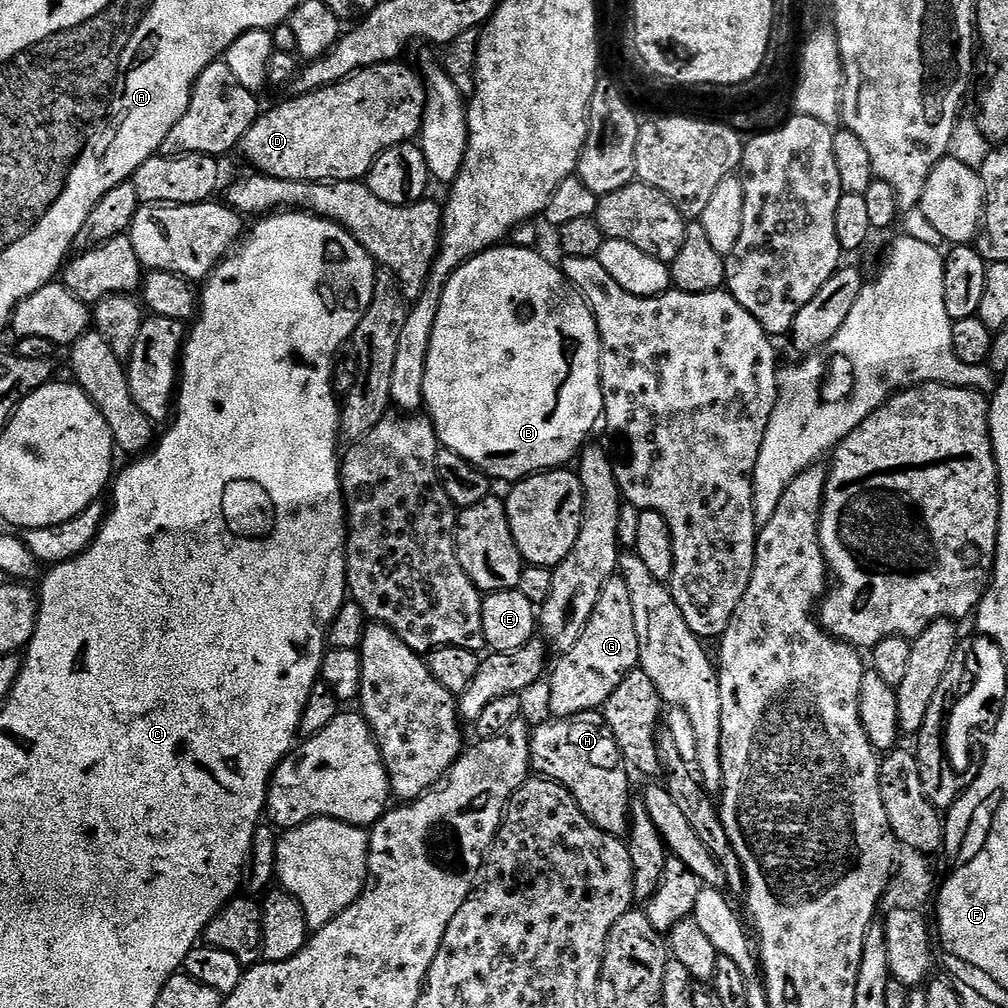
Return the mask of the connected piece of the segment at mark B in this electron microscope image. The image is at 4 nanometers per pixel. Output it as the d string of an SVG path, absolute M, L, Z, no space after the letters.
M497 246L489 248L487 252L479 252L473 260L467 260L460 269L448 278L448 285L444 287L444 293L440 299L438 306L438 318L434 322L434 334L430 334L430 350L426 358L426 382L424 383L424 408L430 417L432 424L436 427L436 436L440 439L441 445L448 448L454 454L458 454L462 458L466 458L466 462L470 462L474 466L478 466L485 474L491 476L493 481L508 480L507 482L519 482L526 476L534 476L538 472L547 472L555 470L561 466L567 465L568 459L575 457L589 443L592 431L596 428L596 423L601 423L604 416L604 391L602 390L602 382L600 381L600 335L598 334L598 326L596 325L596 315L592 309L588 307L588 301L580 295L580 291L565 278L563 271L559 267L556 268L544 256L539 256L532 246L511 246L512 248L504 248L505 246Z

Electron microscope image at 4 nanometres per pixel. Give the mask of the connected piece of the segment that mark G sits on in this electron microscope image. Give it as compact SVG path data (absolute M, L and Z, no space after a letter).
M614 575L602 586L602 594L574 646L569 652L559 657L560 661L551 669L552 693L548 696L548 708L553 717L573 716L579 712L603 709L604 704L618 690L618 682L626 674L637 671L640 655L638 654L638 630L634 630L634 606L630 603L630 590L620 575Z

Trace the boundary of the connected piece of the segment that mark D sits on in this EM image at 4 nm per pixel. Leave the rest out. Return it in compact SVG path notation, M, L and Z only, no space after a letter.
M393 62L390 64L375 64L369 68L364 68L360 72L355 72L353 76L349 76L347 80L339 80L337 84L331 84L325 88L319 88L316 92L305 92L303 94L293 95L293 100L284 100L281 104L276 104L272 109L261 111L257 116L254 126L250 126L250 130L246 130L246 134L239 142L239 151L244 151L244 156L253 164L257 173L273 176L274 178L282 178L283 180L359 180L363 181L367 177L370 166L374 166L374 162L378 158L378 154L382 154L386 150L390 150L390 146L398 146L415 141L420 135L420 127L424 121L424 107L426 106L426 98L428 97L426 85L422 79L421 73L416 72L412 68L407 68L404 62Z

